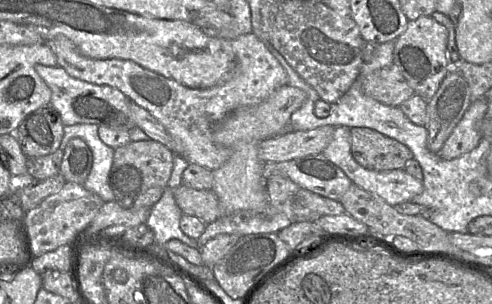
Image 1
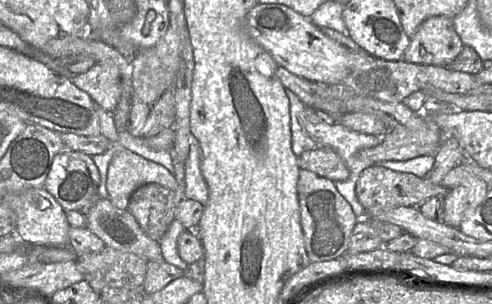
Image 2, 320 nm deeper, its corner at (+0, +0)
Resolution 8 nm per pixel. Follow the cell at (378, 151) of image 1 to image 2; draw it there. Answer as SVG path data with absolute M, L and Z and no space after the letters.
M374 164L360 174L356 183L356 197L368 214L379 214L401 206L420 206L426 199L435 195L444 195L445 188L426 178L414 174L401 173Z

